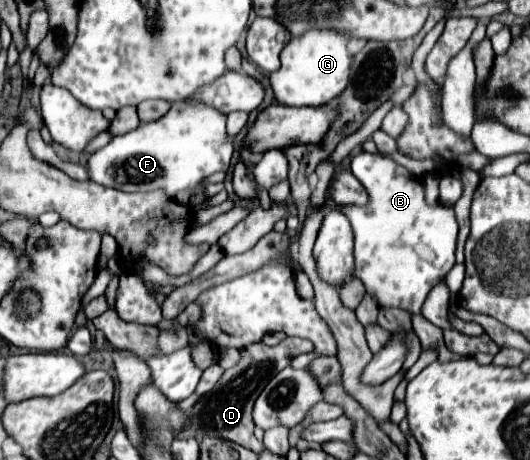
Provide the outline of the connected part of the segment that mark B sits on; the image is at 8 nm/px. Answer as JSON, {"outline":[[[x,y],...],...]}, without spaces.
{"outline":[[[360,153],[352,157],[352,173],[368,193],[366,205],[342,207],[354,229],[354,277],[358,277],[366,293],[376,301],[392,301],[392,307],[422,309],[430,289],[446,277],[454,265],[454,249],[458,237],[458,223],[454,209],[442,205],[428,205],[424,199],[424,185],[420,177],[412,175],[406,167],[382,153]]]}

